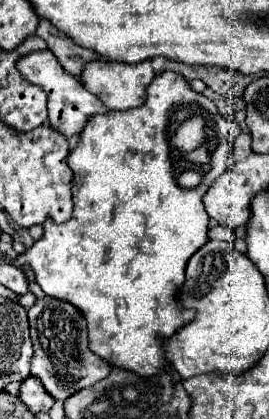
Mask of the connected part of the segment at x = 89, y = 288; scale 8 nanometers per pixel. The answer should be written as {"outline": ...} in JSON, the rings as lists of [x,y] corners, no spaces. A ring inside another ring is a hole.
{"outline":[[[165,71],[151,81],[145,105],[129,111],[95,115],[83,129],[79,145],[69,155],[69,167],[73,171],[73,217],[61,225],[47,221],[43,225],[43,239],[35,241],[35,245],[17,261],[33,267],[37,285],[45,291],[45,295],[75,305],[83,317],[87,317],[91,351],[103,357],[109,365],[143,377],[171,371],[163,339],[169,339],[185,323],[195,319],[195,311],[179,307],[177,293],[185,281],[187,261],[209,239],[209,217],[203,207],[203,195],[211,183],[225,173],[231,155],[231,141],[237,133],[241,133],[239,127],[223,119],[211,99],[191,91],[189,83],[171,71]],[[189,109],[205,119],[203,145],[195,151],[195,155],[183,153],[171,145],[173,129],[169,125],[175,125],[173,121],[177,113],[185,113]],[[193,171],[201,177],[199,185],[183,189],[177,179]]]}

